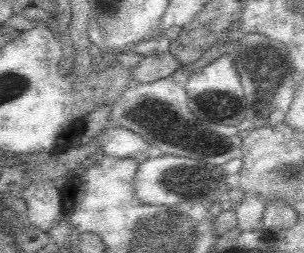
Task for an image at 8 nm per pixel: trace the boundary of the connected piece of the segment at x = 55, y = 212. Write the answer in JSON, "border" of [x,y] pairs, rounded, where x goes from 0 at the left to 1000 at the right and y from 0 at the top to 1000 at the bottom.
{"border":[[[122,700],[102,731],[89,731],[76,787],[89,802],[89,834],[76,850],[82,874],[161,921],[207,842],[207,763],[174,739],[168,708]]]}

